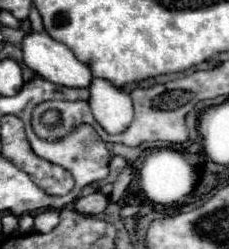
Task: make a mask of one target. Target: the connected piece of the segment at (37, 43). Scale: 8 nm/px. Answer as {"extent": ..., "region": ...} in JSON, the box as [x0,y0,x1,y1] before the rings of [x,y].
{"extent":[22,33,94,89],"region":[[[30,33],[22,43],[24,63],[40,77],[74,89],[90,89],[94,75],[90,67],[78,61],[72,51],[54,41],[48,33]]]}

